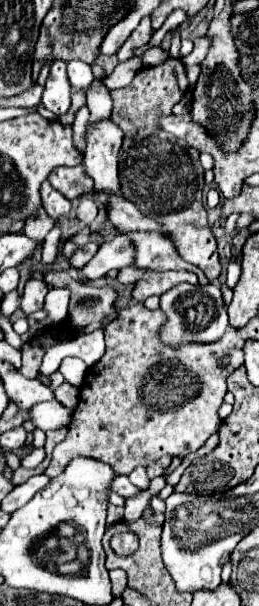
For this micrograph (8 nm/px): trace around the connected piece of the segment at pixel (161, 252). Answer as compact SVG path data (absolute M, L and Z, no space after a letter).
M132 232L130 238L134 240L134 246L138 248L136 266L144 270L154 272L166 272L166 270L190 270L200 278L200 284L206 286L210 280L204 276L202 270L198 270L194 264L188 264L178 256L176 246L172 240L164 236L154 236L154 232Z

